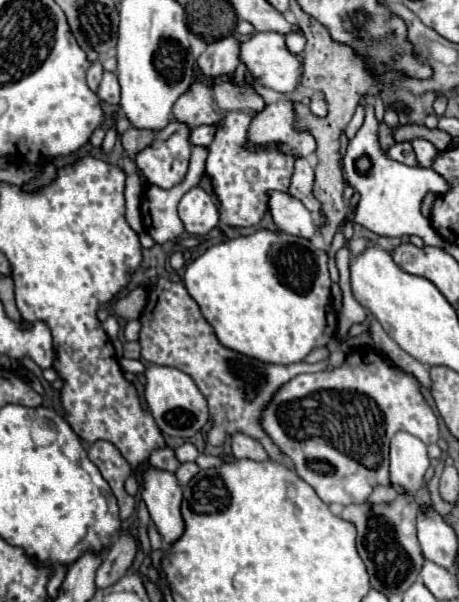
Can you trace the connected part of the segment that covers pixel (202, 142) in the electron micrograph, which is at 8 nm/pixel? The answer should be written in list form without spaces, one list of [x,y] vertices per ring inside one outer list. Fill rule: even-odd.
[[[199,126],[199,128],[193,128],[191,134],[189,134],[189,142],[193,146],[203,146],[207,148],[211,142],[213,142],[213,134],[215,134],[215,128],[213,126]]]

